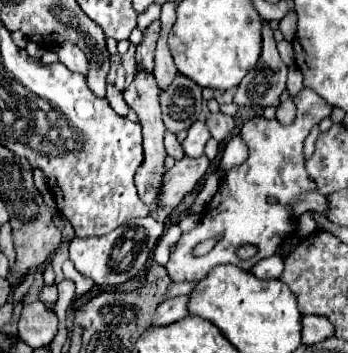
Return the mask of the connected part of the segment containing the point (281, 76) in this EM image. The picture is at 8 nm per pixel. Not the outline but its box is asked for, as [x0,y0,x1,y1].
[233,20,287,106]

